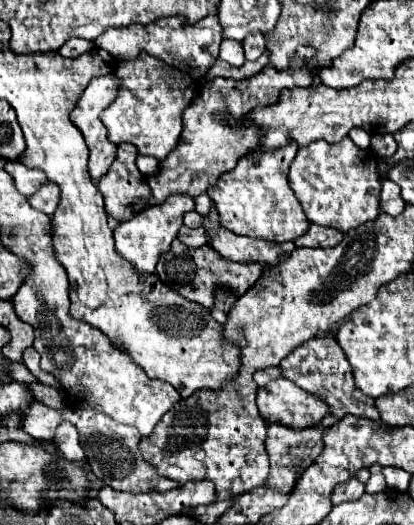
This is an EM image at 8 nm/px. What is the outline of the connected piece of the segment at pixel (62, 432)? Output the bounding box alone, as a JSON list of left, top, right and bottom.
[55,423,85,461]

